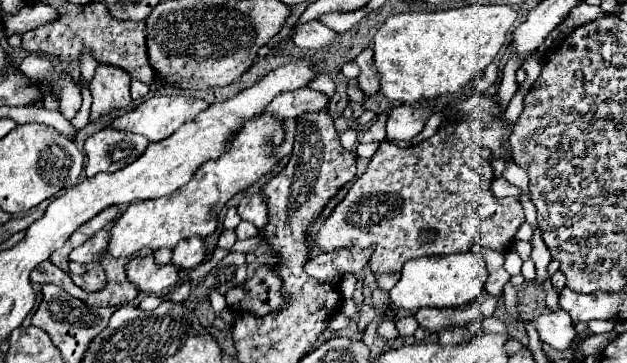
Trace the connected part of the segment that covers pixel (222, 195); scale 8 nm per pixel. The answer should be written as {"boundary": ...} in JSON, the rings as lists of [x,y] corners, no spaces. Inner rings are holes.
{"boundary":[[[266,112],[260,118],[250,120],[244,130],[230,142],[228,152],[220,160],[206,162],[206,166],[202,166],[186,186],[156,200],[140,200],[130,204],[128,210],[118,218],[116,226],[110,230],[110,256],[130,258],[142,248],[174,248],[184,238],[210,236],[216,230],[218,216],[230,198],[246,192],[250,186],[278,170],[280,160],[274,156],[274,148],[282,142],[284,124],[280,118],[274,118],[270,112]]]}

